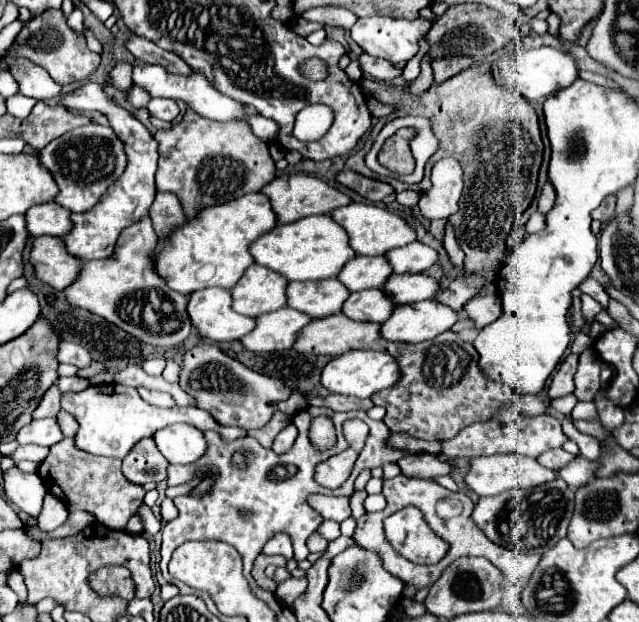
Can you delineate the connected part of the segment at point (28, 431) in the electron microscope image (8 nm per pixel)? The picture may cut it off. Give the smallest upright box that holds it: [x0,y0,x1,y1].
[16,417,62,447]

